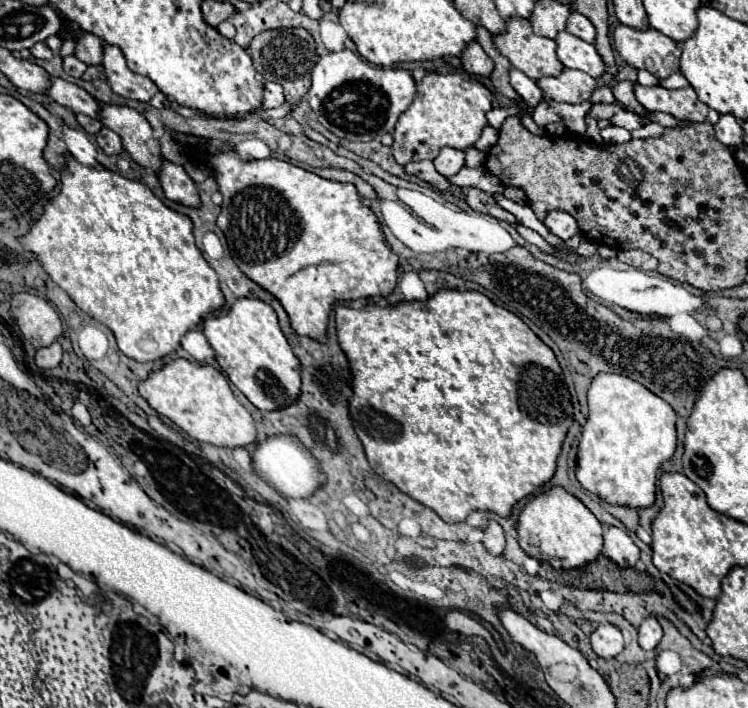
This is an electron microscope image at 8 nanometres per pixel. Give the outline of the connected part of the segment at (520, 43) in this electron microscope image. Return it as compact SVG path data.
M507 20L507 32L493 36L493 40L497 50L509 58L513 68L521 70L533 80L559 76L565 68L555 54L555 40L537 36L529 20Z

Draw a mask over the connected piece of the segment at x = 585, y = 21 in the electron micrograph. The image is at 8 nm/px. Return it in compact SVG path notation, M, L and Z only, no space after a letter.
M571 12L569 22L567 22L567 32L575 34L577 38L593 44L595 42L595 26L591 24L591 20L579 12Z

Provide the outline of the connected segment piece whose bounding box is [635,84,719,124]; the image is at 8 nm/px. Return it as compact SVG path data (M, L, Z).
M635 86L635 98L651 112L665 112L671 114L677 120L689 120L689 122L709 122L715 124L719 120L719 114L715 110L709 110L703 102L699 102L695 90L691 86L679 88L679 90L667 90L661 86Z

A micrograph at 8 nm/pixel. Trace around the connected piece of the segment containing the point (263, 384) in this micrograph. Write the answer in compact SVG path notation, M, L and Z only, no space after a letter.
M239 298L227 314L205 318L207 336L221 370L259 410L281 410L299 400L301 362L283 336L275 310L257 298Z

